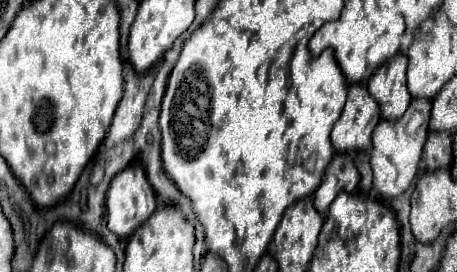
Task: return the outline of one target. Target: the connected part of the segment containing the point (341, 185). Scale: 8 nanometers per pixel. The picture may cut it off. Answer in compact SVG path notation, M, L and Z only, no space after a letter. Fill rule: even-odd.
M336 154L326 170L326 176L324 176L320 188L314 192L314 208L320 214L328 212L332 200L340 192L354 194L358 182L360 182L360 176L358 176L358 170L352 162L352 156L350 154Z

